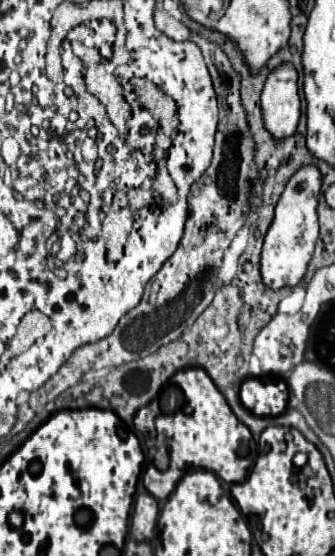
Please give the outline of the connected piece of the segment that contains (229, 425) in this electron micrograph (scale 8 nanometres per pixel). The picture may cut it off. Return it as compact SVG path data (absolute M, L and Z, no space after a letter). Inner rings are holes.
M183 369L175 373L157 397L159 415L149 419L149 429L155 431L155 439L169 455L167 469L159 471L153 463L143 473L145 489L165 501L175 483L195 467L213 471L225 483L239 483L247 477L249 467L255 461L255 441L251 431L233 415L225 397L217 391L211 377L203 369Z

